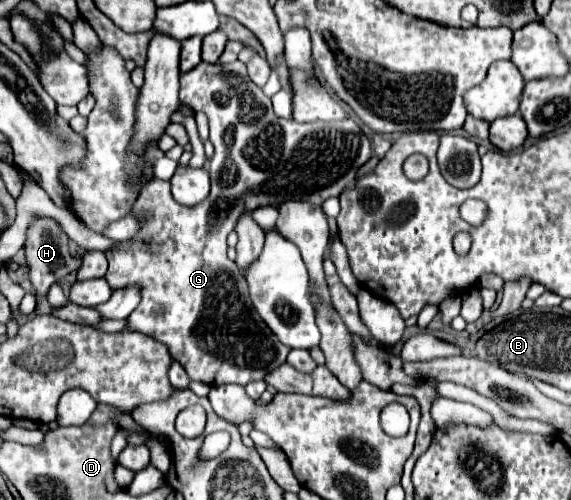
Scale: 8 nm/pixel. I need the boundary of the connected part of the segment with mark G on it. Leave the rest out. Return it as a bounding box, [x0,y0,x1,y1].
[104,60,372,386]

